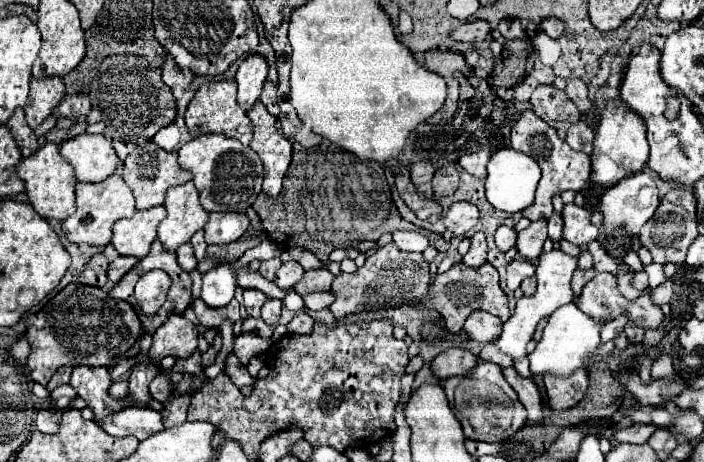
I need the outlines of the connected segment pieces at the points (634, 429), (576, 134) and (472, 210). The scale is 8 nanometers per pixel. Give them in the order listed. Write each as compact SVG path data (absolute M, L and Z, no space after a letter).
M634 423L632 427L628 429L618 429L614 433L614 439L618 443L646 443L648 437L654 433L656 425L650 423L650 425L642 425L642 423Z
M584 121L578 125L572 125L566 135L566 143L574 151L584 151L586 155L592 155L592 141L594 141L594 129L588 127Z
M458 201L458 203L450 205L450 209L442 217L442 221L444 221L446 229L454 237L462 237L466 231L470 231L476 225L476 221L478 221L478 209L472 203Z

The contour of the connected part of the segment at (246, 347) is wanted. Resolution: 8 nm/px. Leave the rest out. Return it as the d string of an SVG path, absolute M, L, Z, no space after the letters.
M242 333L234 339L234 353L242 365L248 365L248 361L254 355L266 353L270 349L270 345L272 345L270 339L262 339L256 333Z

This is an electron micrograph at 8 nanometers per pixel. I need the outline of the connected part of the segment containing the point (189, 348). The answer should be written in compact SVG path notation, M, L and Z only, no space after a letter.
M170 315L164 325L156 329L152 335L152 347L148 357L152 361L160 361L166 355L176 359L188 359L198 349L198 329L194 323L180 315Z

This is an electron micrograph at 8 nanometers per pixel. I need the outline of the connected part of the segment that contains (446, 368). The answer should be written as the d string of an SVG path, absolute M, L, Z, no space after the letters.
M446 349L438 353L432 361L432 371L440 381L446 381L450 377L464 377L470 369L478 363L478 357L468 349Z

